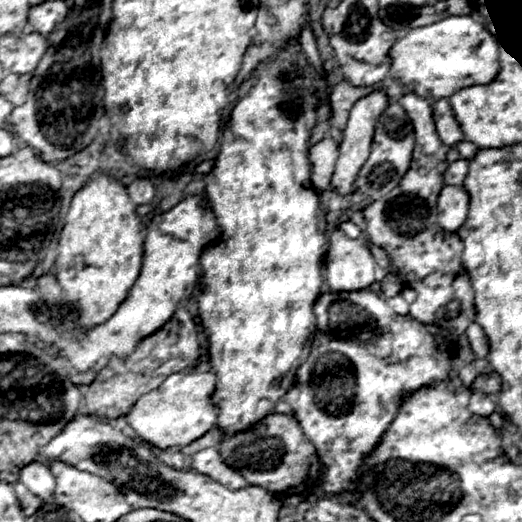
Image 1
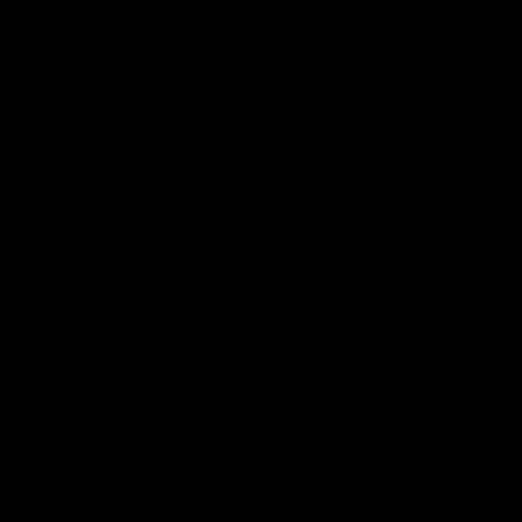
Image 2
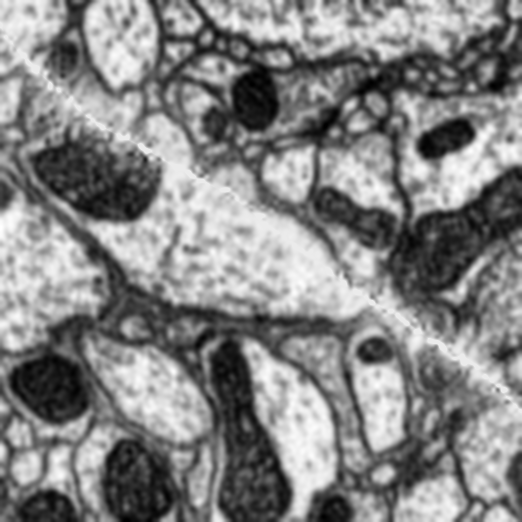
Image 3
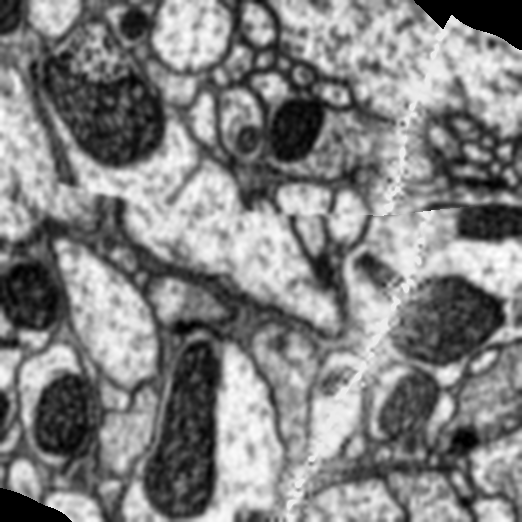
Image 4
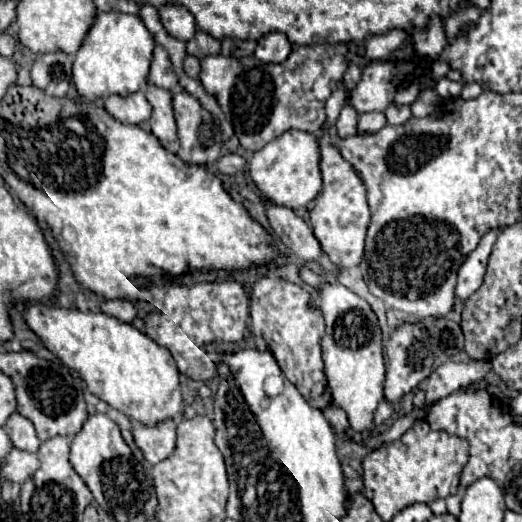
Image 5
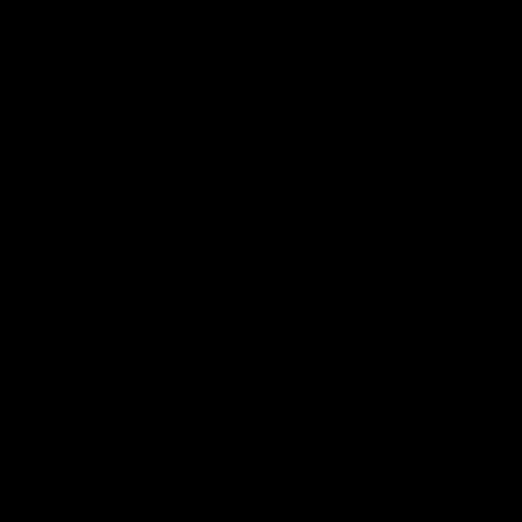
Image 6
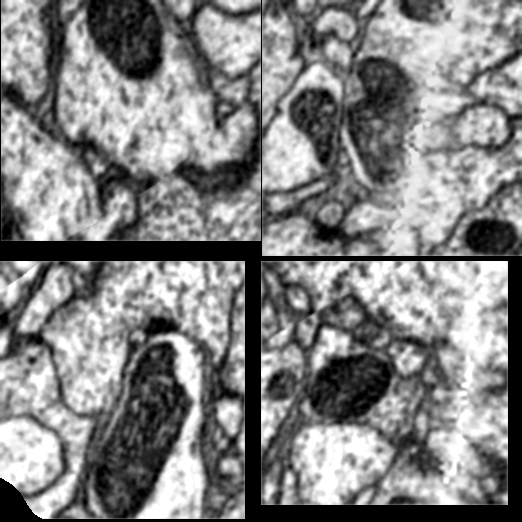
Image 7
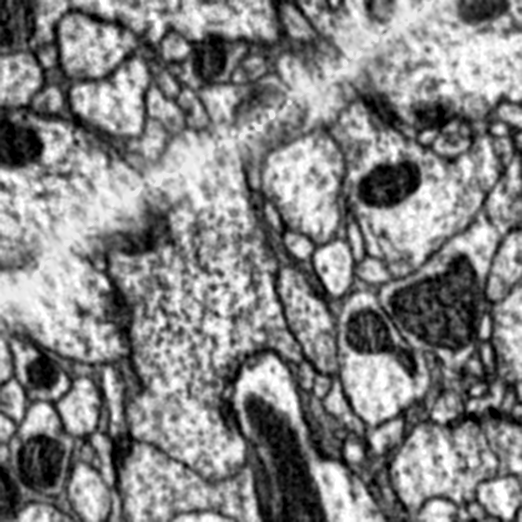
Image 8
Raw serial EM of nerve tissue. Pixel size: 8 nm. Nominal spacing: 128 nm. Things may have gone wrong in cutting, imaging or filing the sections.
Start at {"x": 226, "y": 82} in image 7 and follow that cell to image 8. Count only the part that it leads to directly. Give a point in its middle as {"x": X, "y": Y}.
{"x": 151, "y": 145}

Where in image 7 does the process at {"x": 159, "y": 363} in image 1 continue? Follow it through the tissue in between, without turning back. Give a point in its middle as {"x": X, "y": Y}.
{"x": 274, "y": 65}

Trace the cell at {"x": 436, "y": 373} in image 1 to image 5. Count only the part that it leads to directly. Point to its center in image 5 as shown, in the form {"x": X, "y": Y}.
{"x": 342, "y": 215}

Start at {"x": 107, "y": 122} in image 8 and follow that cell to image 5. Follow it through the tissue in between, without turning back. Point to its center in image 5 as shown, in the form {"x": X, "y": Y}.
{"x": 116, "y": 60}

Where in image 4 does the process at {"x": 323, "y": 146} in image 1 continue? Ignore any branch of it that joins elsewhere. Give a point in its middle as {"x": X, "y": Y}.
{"x": 202, "y": 119}

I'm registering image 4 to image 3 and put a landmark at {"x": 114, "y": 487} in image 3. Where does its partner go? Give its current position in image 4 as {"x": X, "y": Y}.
{"x": 50, "y": 415}

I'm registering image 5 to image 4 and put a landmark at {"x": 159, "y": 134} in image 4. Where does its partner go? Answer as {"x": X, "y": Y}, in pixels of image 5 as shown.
{"x": 125, "y": 154}

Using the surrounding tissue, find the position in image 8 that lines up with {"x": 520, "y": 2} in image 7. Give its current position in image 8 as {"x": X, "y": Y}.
{"x": 482, "y": 136}

